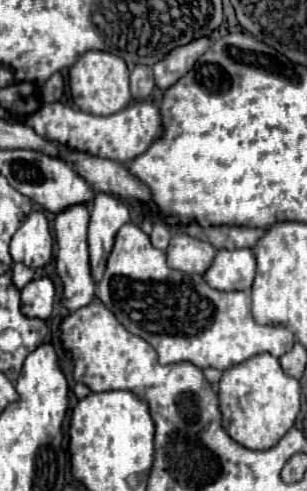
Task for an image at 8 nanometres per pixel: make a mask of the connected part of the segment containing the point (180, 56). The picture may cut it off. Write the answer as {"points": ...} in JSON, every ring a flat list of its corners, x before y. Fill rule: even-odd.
{"points":[[204,36,204,38,192,40,190,44,178,46,172,52,168,52,160,62,154,64,156,86,160,86,160,90,170,88,170,84,180,80,194,66,198,56,202,56,206,48,210,48,210,38]]}

